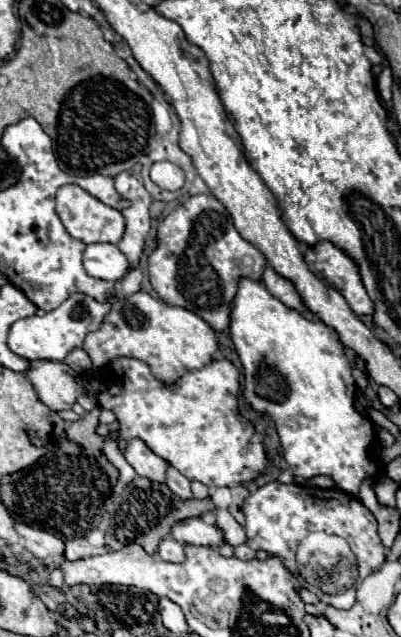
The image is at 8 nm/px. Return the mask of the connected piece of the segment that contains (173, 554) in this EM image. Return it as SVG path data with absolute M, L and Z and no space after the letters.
M165 537L161 543L159 543L159 557L163 561L171 561L171 563L179 563L179 561L185 561L185 551L183 551L183 543L171 539L171 537Z

